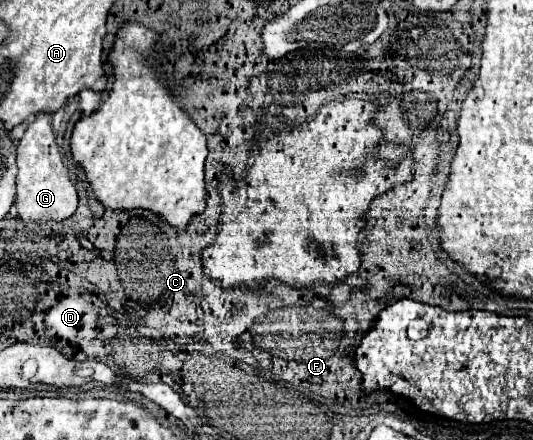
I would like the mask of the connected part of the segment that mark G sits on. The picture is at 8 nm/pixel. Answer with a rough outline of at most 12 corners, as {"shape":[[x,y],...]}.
{"shape":[[51,113],[17,147],[17,215],[63,221],[77,189]]}

